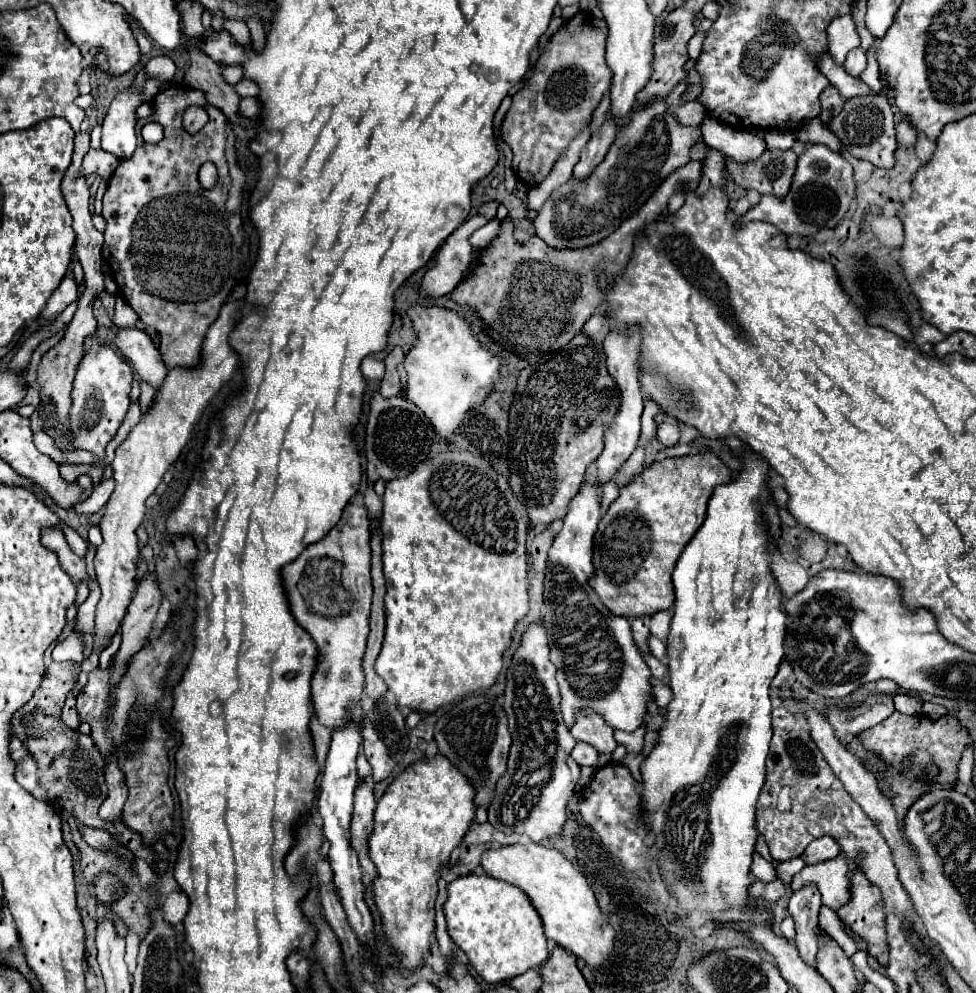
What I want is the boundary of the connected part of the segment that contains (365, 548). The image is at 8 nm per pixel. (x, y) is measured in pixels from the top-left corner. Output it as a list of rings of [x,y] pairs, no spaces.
[[[348,503],[340,521],[328,531],[328,535],[316,543],[310,543],[292,563],[282,567],[282,585],[290,603],[292,617],[310,633],[318,645],[318,663],[312,675],[312,701],[322,725],[334,729],[344,725],[348,711],[346,707],[358,703],[364,689],[362,657],[366,651],[366,637],[370,631],[370,603],[372,603],[372,583],[370,583],[370,519],[364,505]]]

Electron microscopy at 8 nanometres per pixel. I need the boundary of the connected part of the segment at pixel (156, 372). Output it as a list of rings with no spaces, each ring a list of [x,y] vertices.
[[[120,329],[116,345],[124,353],[124,357],[132,363],[142,381],[150,383],[158,391],[168,375],[168,369],[152,339],[140,329]]]

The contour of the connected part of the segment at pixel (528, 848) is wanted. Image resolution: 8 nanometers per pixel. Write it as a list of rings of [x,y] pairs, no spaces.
[[[516,843],[500,849],[488,849],[482,857],[482,869],[494,877],[504,879],[528,891],[534,909],[544,921],[544,933],[556,945],[570,951],[574,957],[586,961],[590,969],[602,969],[616,945],[616,931],[602,913],[592,887],[586,877],[556,849],[538,843]]]

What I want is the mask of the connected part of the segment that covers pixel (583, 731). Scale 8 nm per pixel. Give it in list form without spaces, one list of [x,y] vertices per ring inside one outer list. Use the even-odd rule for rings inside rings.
[[[580,713],[578,721],[570,729],[572,737],[576,741],[590,743],[598,753],[610,755],[616,749],[616,739],[614,739],[614,729],[604,723],[604,719],[596,713]]]

